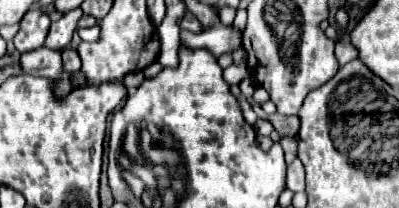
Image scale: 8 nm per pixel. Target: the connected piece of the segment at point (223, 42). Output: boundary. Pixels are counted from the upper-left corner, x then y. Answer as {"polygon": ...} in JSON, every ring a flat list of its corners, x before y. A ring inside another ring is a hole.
{"polygon":[[216,26,216,28,204,30,202,34,192,34,188,30,182,30,180,32,180,42,182,42,182,46,186,46,190,50,206,48,214,56,220,56,224,52,236,50,242,44,242,36,240,36,240,30,236,30,236,28]]}

